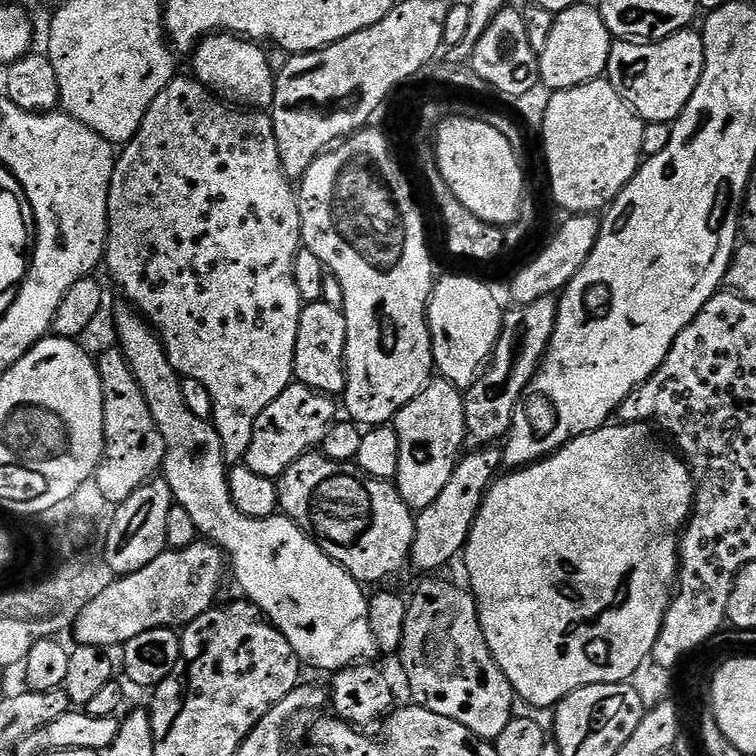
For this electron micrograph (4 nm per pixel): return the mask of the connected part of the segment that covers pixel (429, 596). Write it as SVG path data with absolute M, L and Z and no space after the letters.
M438 576L425 577L409 597L406 619L403 622L402 642L398 649L400 664L406 674L409 696L413 703L462 723L483 740L494 742L506 730L513 715L516 699L510 680L490 652L489 643L482 631L480 615L477 614L476 600L465 587L458 587Z

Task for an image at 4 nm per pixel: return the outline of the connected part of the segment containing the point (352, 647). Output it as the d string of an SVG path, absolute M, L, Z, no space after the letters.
M124 306L116 312L116 340L119 350L126 358L130 370L134 370L134 378L138 378L138 386L142 386L142 394L146 398L146 406L150 406L150 414L154 414L154 422L162 434L164 443L164 466L162 479L170 486L173 501L190 514L197 533L205 541L211 542L226 553L230 561L230 572L236 575L245 597L255 604L265 616L271 620L275 628L279 628L283 636L290 642L294 654L305 665L321 668L327 674L335 674L357 662L372 662L377 658L378 641L372 623L368 617L368 601L365 589L334 558L326 555L316 541L302 531L289 516L277 514L266 518L250 518L242 514L234 506L232 491L228 485L230 465L224 459L222 438L218 438L218 430L211 420L198 418L190 406L186 406L186 398L182 394L182 377L174 370L170 358L164 349L164 341L159 332L148 323L135 307Z

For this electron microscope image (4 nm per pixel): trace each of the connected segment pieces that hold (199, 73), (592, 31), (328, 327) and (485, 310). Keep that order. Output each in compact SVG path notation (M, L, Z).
M217 32L205 36L191 53L192 68L195 79L209 88L211 92L248 110L268 110L274 102L276 78L274 67L268 61L259 43L253 42L239 34Z
M581 2L565 12L555 13L550 39L539 52L540 84L548 90L561 92L574 86L582 86L591 80L599 80L608 71L608 59L614 37L606 22L600 17L599 7L587 8Z
M323 302L304 304L300 309L298 342L294 350L294 376L297 381L310 386L315 392L339 397L348 381L344 363L346 354L346 318L343 311Z
M444 276L441 280L439 277L432 289L432 296L428 299L428 329L432 335L432 362L435 371L455 388L467 390L491 360L503 325L502 307L496 301L495 294L482 281L475 280L472 276Z

